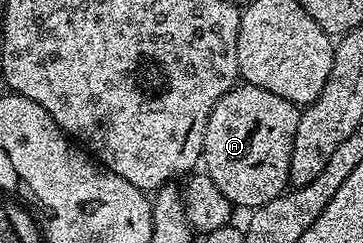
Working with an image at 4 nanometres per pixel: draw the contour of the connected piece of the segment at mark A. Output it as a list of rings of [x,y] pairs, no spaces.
[[[248,85],[234,86],[232,91],[228,91],[218,101],[215,109],[211,109],[203,141],[203,171],[211,177],[211,181],[215,181],[215,185],[219,185],[223,197],[227,197],[227,201],[231,201],[234,208],[262,207],[267,205],[267,201],[275,201],[275,197],[282,195],[290,186],[291,149],[300,116],[298,104],[283,97],[275,97],[275,93],[267,93],[267,89]]]

